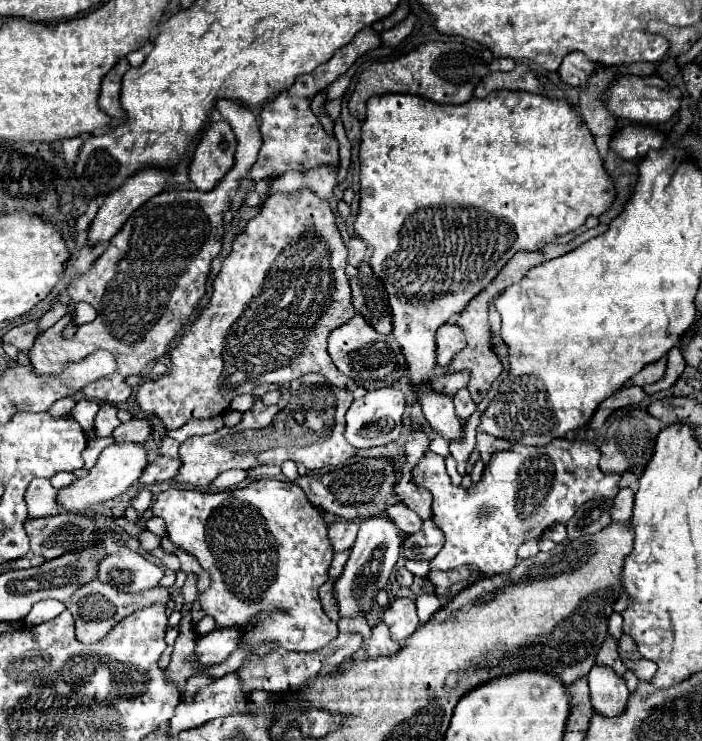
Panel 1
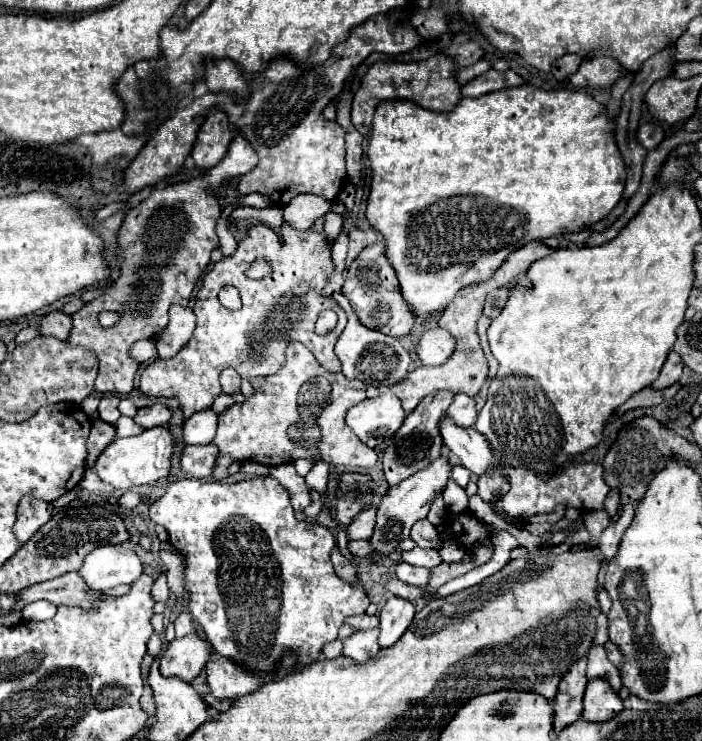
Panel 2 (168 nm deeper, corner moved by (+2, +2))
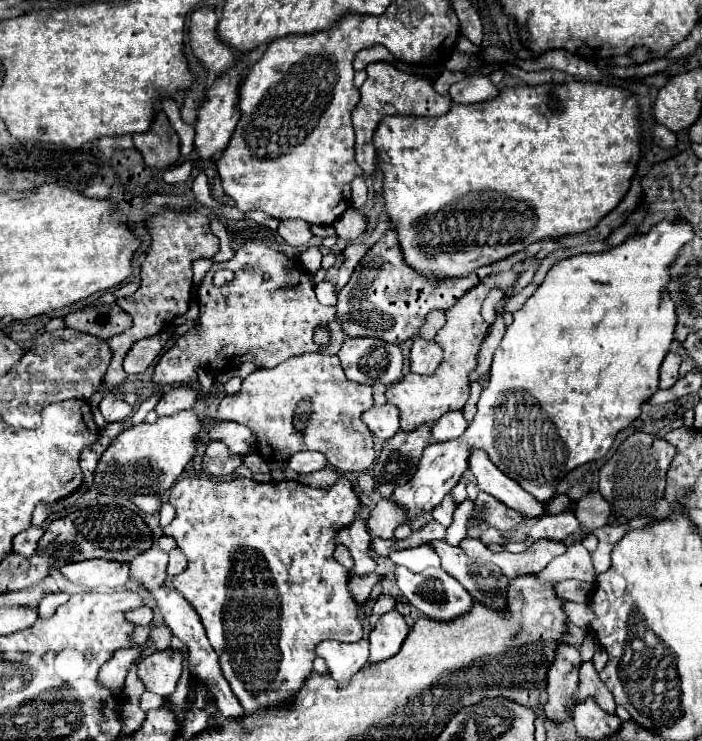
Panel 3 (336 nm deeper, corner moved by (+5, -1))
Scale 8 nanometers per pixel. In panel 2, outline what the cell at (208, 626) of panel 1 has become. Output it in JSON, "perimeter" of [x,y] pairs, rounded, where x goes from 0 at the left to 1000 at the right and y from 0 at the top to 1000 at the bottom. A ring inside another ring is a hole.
{"perimeter":[[[259,826],[248,839],[251,861],[259,861],[269,854],[278,854],[278,839],[268,826]]]}

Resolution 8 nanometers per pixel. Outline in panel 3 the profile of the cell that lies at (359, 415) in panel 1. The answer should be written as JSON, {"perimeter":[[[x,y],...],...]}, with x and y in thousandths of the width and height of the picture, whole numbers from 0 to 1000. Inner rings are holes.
{"perimeter":[[[558,545],[530,548],[521,559],[516,559],[516,570],[538,594],[553,594],[570,578],[570,553]]]}

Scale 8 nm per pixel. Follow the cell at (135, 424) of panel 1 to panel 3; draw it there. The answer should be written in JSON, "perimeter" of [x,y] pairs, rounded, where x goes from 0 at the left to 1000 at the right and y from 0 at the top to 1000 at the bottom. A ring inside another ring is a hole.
{"perimeter":[[[248,524],[248,526],[236,529],[228,537],[228,543],[222,545],[219,556],[225,561],[245,561],[251,556],[271,553],[276,540],[279,540],[279,526],[274,526],[274,524]]]}

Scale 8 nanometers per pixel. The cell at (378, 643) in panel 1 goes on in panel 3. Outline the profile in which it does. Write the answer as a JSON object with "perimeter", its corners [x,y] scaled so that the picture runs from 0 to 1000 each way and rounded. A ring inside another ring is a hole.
{"perimeter":[[[516,861],[510,866],[481,866],[481,864],[464,864],[456,866],[450,883],[464,891],[467,907],[481,920],[493,923],[516,899],[524,896],[524,864]]]}

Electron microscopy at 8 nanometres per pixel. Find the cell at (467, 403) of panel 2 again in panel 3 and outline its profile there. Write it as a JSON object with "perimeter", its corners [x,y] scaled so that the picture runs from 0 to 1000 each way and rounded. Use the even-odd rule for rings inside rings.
{"perimeter":[[[641,553],[641,559],[632,559],[624,570],[615,575],[615,594],[618,596],[635,596],[655,591],[667,578],[667,570],[661,564],[658,553]]]}

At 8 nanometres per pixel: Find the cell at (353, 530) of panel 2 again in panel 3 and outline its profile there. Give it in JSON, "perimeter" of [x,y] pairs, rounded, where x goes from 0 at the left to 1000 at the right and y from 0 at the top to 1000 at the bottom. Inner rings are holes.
{"perimeter":[[[541,675],[524,696],[524,721],[530,726],[558,726],[567,707],[573,707],[573,694],[567,694],[567,683],[561,683],[561,677],[556,675]]]}

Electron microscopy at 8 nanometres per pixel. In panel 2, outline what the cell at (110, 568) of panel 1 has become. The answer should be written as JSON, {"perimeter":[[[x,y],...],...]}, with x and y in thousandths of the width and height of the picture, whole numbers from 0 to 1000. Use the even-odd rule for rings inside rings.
{"perimeter":[[[147,735],[121,752],[110,773],[130,795],[158,795],[189,787],[204,773],[204,762],[184,738]]]}

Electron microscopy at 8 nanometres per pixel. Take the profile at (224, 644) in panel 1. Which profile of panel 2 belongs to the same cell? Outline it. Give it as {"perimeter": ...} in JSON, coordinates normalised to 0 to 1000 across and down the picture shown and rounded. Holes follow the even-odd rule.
{"perimeter":[[[269,854],[261,862],[241,868],[235,881],[226,887],[226,906],[232,914],[255,914],[272,922],[301,889],[301,870],[281,854]]]}

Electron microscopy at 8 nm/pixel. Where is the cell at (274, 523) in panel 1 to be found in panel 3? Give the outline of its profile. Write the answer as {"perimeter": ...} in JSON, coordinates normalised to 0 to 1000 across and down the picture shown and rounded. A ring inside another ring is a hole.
{"perimeter":[[[484,642],[484,648],[464,659],[464,661],[453,661],[444,656],[433,656],[427,650],[416,650],[416,648],[402,648],[402,650],[379,650],[379,653],[368,653],[362,648],[353,645],[333,645],[333,648],[322,648],[322,650],[311,650],[302,645],[256,645],[239,667],[239,677],[248,683],[251,696],[248,702],[234,710],[234,721],[245,723],[254,734],[254,740],[265,748],[268,753],[268,767],[251,777],[245,777],[245,791],[248,796],[254,796],[279,823],[279,829],[285,831],[296,864],[302,869],[302,874],[311,880],[313,888],[313,901],[319,907],[319,915],[325,918],[330,934],[336,937],[336,942],[342,945],[348,961],[359,964],[365,955],[373,953],[387,953],[387,950],[402,950],[410,947],[427,928],[430,920],[442,912],[444,907],[444,893],[450,888],[450,872],[459,864],[484,864],[484,866],[504,866],[513,864],[519,858],[516,853],[516,842],[510,834],[510,815],[504,812],[504,807],[496,799],[496,772],[490,764],[484,764],[476,753],[473,745],[479,740],[476,734],[476,710],[491,710],[509,699],[513,699],[513,677],[501,661],[501,650],[493,648],[490,642]]]}

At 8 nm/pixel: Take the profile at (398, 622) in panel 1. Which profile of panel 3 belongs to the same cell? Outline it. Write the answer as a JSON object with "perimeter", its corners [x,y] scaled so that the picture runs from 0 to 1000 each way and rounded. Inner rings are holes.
{"perimeter":[[[556,823],[536,839],[527,853],[527,893],[544,893],[558,888],[581,856],[581,842],[567,823]]]}

